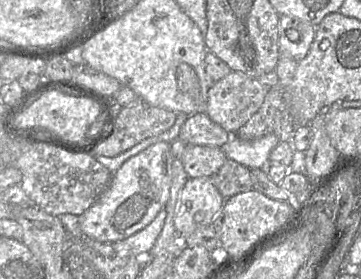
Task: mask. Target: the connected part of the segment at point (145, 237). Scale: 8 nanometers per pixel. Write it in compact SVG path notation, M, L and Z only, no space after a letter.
M163 207L154 220L145 228L126 239L112 242L114 253L128 251L142 259L150 256L150 251L162 231L165 219L166 210L165 207Z

